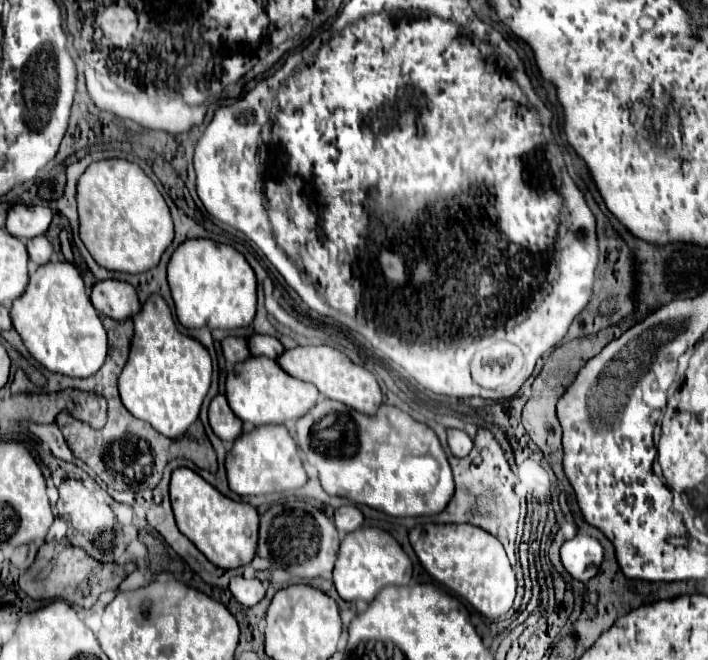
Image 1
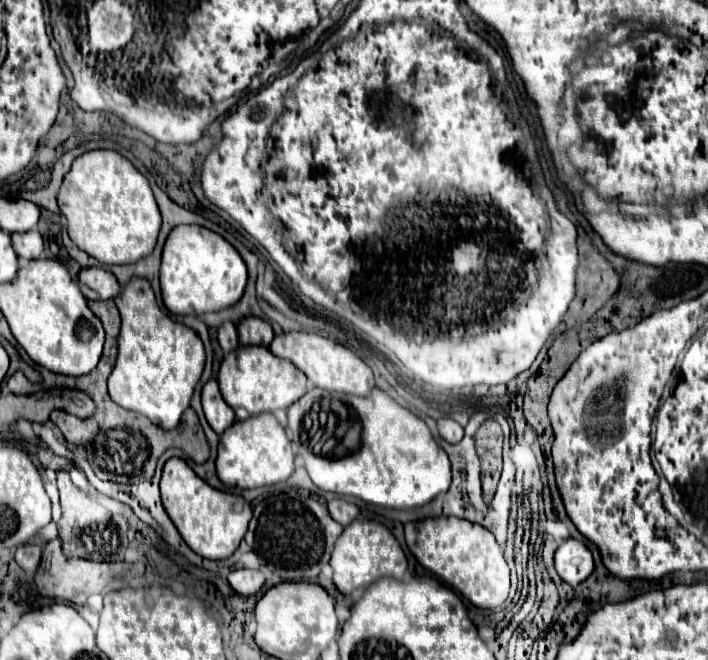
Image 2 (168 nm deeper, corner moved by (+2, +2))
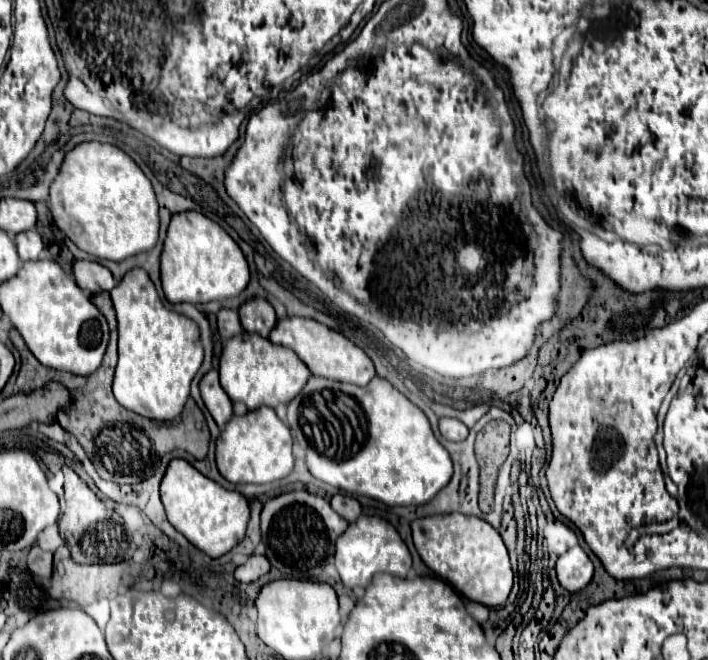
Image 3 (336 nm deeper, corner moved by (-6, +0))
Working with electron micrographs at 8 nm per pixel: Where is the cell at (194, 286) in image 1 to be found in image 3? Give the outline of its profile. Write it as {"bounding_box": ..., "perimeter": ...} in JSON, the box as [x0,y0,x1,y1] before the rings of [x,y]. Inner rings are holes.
{"bounding_box":[160,211,250,303],"perimeter":[[[198,211],[172,215],[160,255],[162,289],[170,303],[208,303],[240,295],[250,279],[248,263],[234,239],[212,219]]]}

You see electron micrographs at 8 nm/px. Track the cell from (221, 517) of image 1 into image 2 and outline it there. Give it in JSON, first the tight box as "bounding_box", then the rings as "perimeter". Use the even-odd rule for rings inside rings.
{"bounding_box":[160,457,252,561],"perimeter":[[[176,457],[164,465],[160,493],[168,517],[172,519],[182,539],[194,553],[198,553],[204,559],[218,561],[228,559],[238,549],[252,517],[250,503],[242,495],[232,495],[210,487],[186,465],[184,459]]]}

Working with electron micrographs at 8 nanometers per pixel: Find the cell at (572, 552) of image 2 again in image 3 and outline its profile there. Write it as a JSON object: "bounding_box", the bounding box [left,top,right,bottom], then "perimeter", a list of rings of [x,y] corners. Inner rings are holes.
{"bounding_box":[556,545,594,593],"perimeter":[[[580,545],[568,549],[556,561],[558,581],[570,593],[576,593],[576,591],[584,589],[590,583],[592,573],[594,573],[594,565],[588,559],[588,555],[582,551]]]}

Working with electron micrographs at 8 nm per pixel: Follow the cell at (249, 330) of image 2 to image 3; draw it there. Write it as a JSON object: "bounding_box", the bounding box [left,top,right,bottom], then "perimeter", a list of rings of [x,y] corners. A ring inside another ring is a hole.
{"bounding_box":[240,297,276,337],"perimeter":[[[262,297],[248,299],[240,307],[240,323],[248,333],[258,333],[262,337],[268,337],[268,333],[276,325],[274,307]]]}

